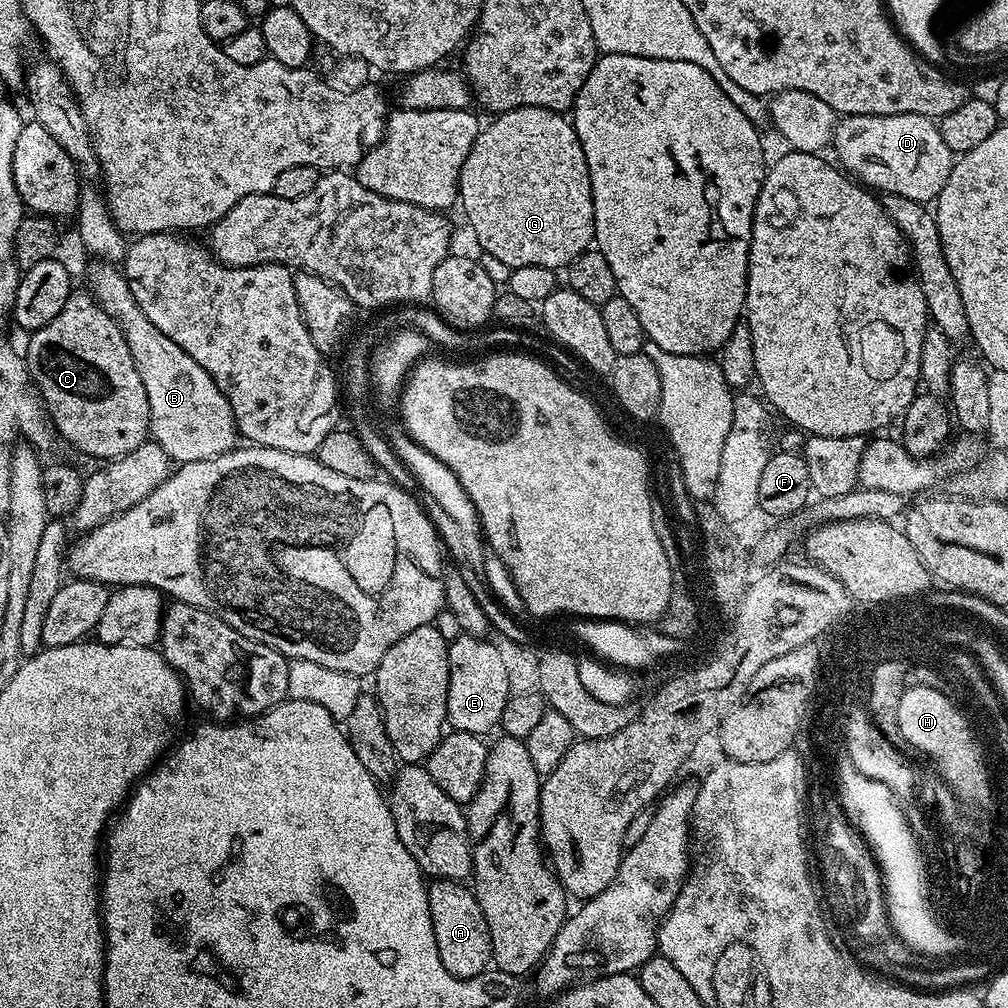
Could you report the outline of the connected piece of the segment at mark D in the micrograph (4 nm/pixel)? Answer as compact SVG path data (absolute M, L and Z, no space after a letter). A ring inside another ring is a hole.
M918 114L843 117L832 135L831 147L836 148L839 167L861 185L926 205L931 205L942 186L946 186L954 163L954 154L942 139L939 123L931 116Z

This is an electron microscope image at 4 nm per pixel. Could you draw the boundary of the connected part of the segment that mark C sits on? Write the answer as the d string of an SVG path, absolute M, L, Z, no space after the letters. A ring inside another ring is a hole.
M73 290L56 317L27 337L26 363L59 439L61 436L78 451L107 462L130 454L130 450L138 450L138 446L149 439L150 402L146 402L146 389L142 387L142 378L138 378L138 366L134 366L134 358L130 358L130 346L122 330L114 318L102 310L91 291L83 291Z

